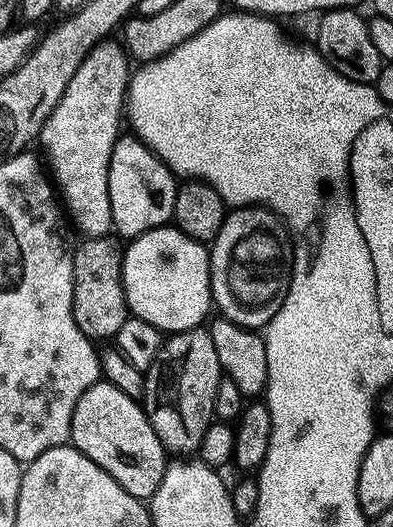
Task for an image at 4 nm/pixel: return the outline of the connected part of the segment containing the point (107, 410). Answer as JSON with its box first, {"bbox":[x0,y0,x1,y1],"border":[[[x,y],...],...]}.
{"bbox":[72,383,167,503],"border":[[[98,383],[95,387],[91,387],[91,391],[87,391],[83,395],[83,399],[79,399],[73,412],[72,448],[77,449],[87,459],[91,459],[103,471],[107,471],[107,475],[111,475],[111,479],[123,481],[123,483],[119,483],[119,487],[123,487],[123,491],[127,491],[127,495],[131,495],[136,501],[142,503],[152,502],[163,483],[163,475],[167,468],[167,460],[165,461],[167,452],[163,443],[160,442],[149,414],[145,412],[145,414],[139,415],[141,409],[135,409],[129,403],[134,394],[121,390],[117,385],[105,384]]]}

